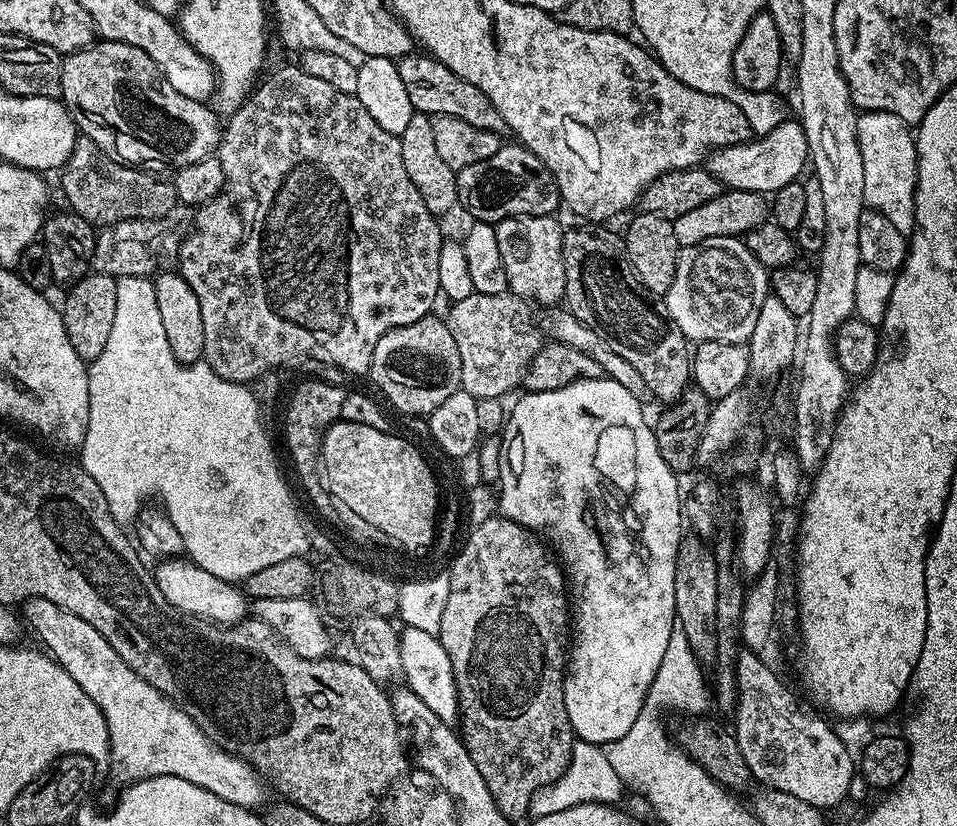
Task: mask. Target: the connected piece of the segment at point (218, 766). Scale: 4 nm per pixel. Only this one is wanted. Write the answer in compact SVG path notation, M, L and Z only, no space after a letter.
M46 599L26 600L22 605L22 620L36 631L38 639L46 645L46 651L53 660L63 665L70 678L78 682L82 690L86 690L89 700L94 702L102 710L106 718L108 727L108 755L112 772L123 782L135 782L146 778L158 778L159 776L175 776L176 778L186 778L186 782L194 782L194 786L202 786L202 790L210 790L218 798L230 802L234 806L240 806L249 810L259 809L259 804L264 800L265 781L254 771L244 760L230 755L226 750L222 750L170 698L166 698L154 686L144 682L141 676L136 676L122 658L116 656L114 646L104 642L102 634L98 630L87 626L75 626L74 617L70 610L62 610L62 606L54 606L54 602Z

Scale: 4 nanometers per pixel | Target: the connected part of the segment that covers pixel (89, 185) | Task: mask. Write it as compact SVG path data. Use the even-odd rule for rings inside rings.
M80 138L59 173L60 188L68 199L67 207L94 226L117 224L123 220L152 222L160 218L156 216L166 215L178 204L175 183L171 179L163 180L152 172L155 171L121 164L101 152L92 140Z

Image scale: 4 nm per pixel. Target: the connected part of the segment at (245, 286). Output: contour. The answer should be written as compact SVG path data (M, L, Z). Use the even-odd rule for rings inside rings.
M295 63L266 76L223 125L218 159L224 171L224 186L214 199L199 205L196 225L180 248L178 271L190 290L194 290L198 306L202 309L202 331L206 334L203 363L211 366L214 374L235 384L246 385L251 385L264 373L280 370L278 368L283 364L299 356L309 356L312 360L328 359L352 376L367 377L372 371L374 346L378 346L378 338L398 326L418 322L435 309L432 307L436 304L436 296L441 295L438 258L446 239L445 233L440 233L441 221L426 208L418 187L406 174L399 135L382 130L356 95L334 90L334 86L322 82L322 78L314 78L314 74L306 74L306 70Z

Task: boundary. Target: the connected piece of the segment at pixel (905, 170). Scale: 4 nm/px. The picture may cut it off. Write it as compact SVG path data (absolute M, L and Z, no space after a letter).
M864 112L856 120L859 149L865 167L865 205L889 219L898 232L911 235L916 227L917 150L911 127L889 112Z

